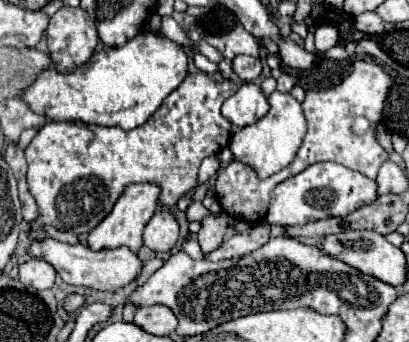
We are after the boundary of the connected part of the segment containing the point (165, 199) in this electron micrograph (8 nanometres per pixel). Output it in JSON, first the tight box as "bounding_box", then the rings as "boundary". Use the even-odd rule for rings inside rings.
{"bounding_box":[25,72,235,252],"boundary":[[[195,72],[163,100],[159,110],[145,124],[129,132],[81,122],[47,122],[41,126],[25,148],[29,166],[27,184],[39,206],[39,218],[31,222],[27,236],[31,240],[47,238],[43,226],[49,224],[77,236],[91,232],[91,228],[107,216],[127,184],[155,182],[161,186],[159,200],[165,206],[147,222],[143,242],[153,252],[171,252],[179,238],[179,224],[171,208],[195,188],[201,160],[229,144],[231,124],[221,116],[221,104],[235,92],[235,82],[215,82],[205,72]]]}

